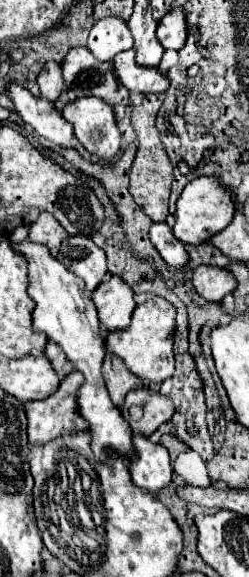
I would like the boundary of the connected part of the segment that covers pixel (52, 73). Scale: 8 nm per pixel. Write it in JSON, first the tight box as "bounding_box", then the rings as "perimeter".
{"bounding_box":[38,61,64,101],"perimeter":[[[48,61],[40,75],[38,75],[38,87],[40,87],[40,95],[46,97],[48,101],[56,101],[64,89],[64,79],[62,79],[62,69],[58,63]]]}

